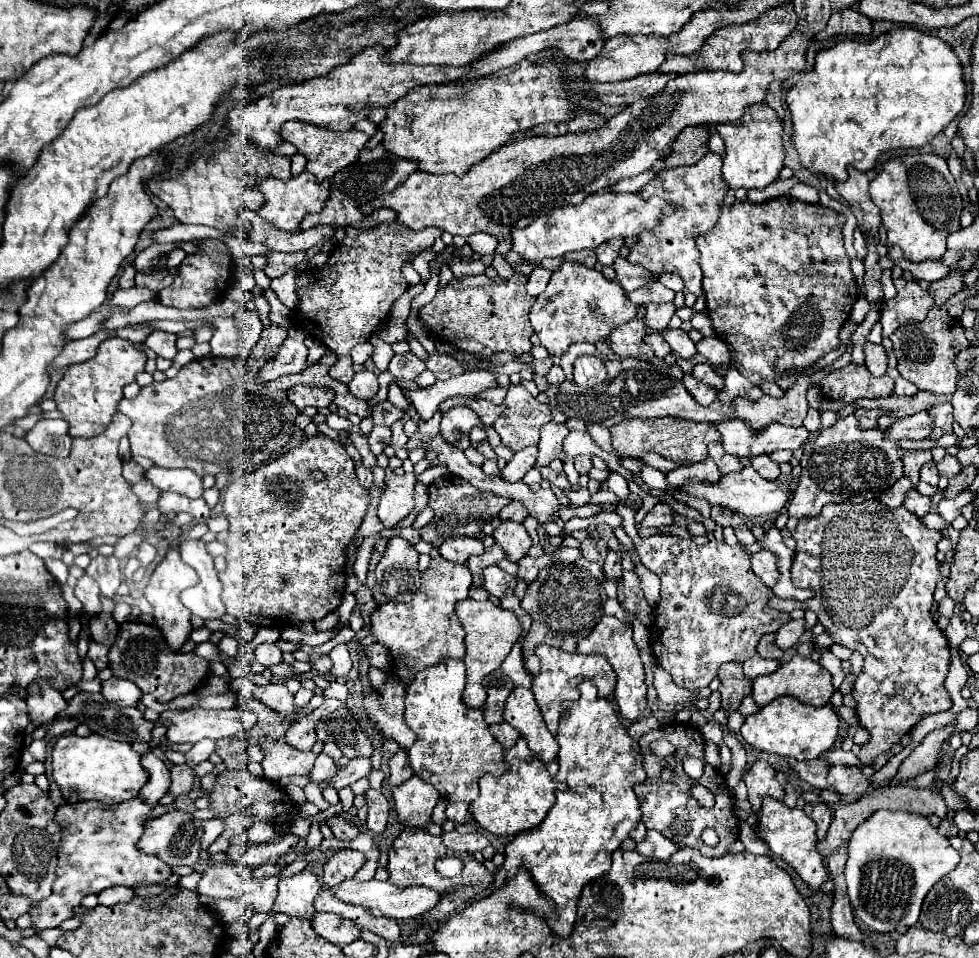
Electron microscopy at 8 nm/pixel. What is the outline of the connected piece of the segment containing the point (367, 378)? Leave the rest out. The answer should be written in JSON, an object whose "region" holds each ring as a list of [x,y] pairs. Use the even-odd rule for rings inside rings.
{"region":[[[360,371],[348,383],[348,391],[358,399],[370,401],[378,393],[378,379],[376,379],[376,375],[372,371]]]}

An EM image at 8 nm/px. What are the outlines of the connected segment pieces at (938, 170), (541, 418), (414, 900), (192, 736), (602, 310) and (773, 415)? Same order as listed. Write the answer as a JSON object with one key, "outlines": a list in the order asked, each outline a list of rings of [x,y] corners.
{"outlines":[[[[916,153],[886,161],[870,183],[870,195],[882,211],[888,243],[898,245],[908,261],[920,263],[942,257],[946,253],[946,237],[960,229],[962,197],[946,159],[940,155]]],[[[510,385],[504,411],[494,423],[494,429],[506,447],[522,451],[524,447],[538,445],[540,429],[548,421],[552,421],[552,413],[544,403],[536,401],[522,385]]],[[[354,879],[344,881],[342,885],[332,889],[336,897],[344,899],[346,903],[356,903],[362,905],[366,909],[374,909],[378,907],[386,917],[394,917],[394,919],[414,919],[420,917],[424,913],[428,913],[432,907],[436,907],[436,903],[444,897],[438,891],[432,891],[430,887],[408,887],[408,889],[398,889],[388,881],[364,881],[364,883],[356,883]]],[[[242,707],[230,709],[188,709],[188,711],[164,711],[160,721],[170,721],[168,739],[172,743],[196,743],[200,739],[234,737],[242,731],[250,731],[256,725],[256,715]]],[[[564,261],[562,267],[552,273],[546,291],[536,297],[530,311],[530,323],[548,353],[560,357],[568,351],[570,345],[578,341],[604,341],[612,329],[634,319],[636,313],[638,305],[626,297],[626,291],[616,281],[606,279],[598,269],[588,269],[586,265]]],[[[802,375],[788,391],[784,391],[784,397],[780,399],[770,395],[764,395],[758,401],[736,397],[732,401],[732,407],[736,407],[736,415],[732,417],[744,419],[754,431],[762,431],[772,423],[800,427],[808,411],[808,403],[806,403],[808,383],[810,379]]]]}

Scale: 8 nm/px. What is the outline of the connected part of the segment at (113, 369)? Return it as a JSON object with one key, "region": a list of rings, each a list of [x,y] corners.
{"region":[[[110,337],[102,341],[92,359],[78,365],[70,365],[64,377],[60,379],[54,395],[58,411],[62,411],[64,419],[70,423],[68,435],[70,437],[100,435],[108,427],[112,415],[118,409],[118,403],[122,399],[122,387],[126,383],[132,383],[136,375],[144,371],[144,365],[146,365],[146,353],[120,337]]]}

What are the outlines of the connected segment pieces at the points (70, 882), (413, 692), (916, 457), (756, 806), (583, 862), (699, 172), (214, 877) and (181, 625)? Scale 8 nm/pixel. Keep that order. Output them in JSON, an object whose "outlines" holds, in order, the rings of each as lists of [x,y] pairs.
{"outlines":[[[[140,797],[118,803],[68,803],[56,809],[56,823],[60,825],[60,847],[58,847],[58,867],[52,885],[52,895],[30,907],[32,923],[38,931],[60,927],[62,921],[74,915],[74,907],[90,893],[102,893],[104,889],[126,885],[162,885],[172,869],[158,857],[146,855],[136,847],[138,837],[144,833],[144,823],[150,819],[152,807]]],[[[448,659],[420,671],[406,693],[406,723],[418,737],[408,751],[414,773],[434,785],[442,799],[472,803],[478,779],[486,773],[500,777],[508,771],[508,765],[504,761],[504,747],[494,739],[482,711],[462,703],[465,684],[466,669],[458,659]]],[[[906,451],[904,457],[902,457],[902,463],[904,463],[904,477],[912,479],[912,483],[916,485],[918,483],[918,473],[920,473],[920,467],[924,463],[932,461],[932,455],[930,451]]],[[[766,761],[752,763],[750,771],[744,777],[744,783],[748,787],[748,801],[752,803],[752,811],[754,813],[760,811],[764,797],[784,799],[784,789],[776,779],[776,771]]],[[[584,681],[580,687],[580,699],[572,705],[562,703],[560,711],[560,727],[556,733],[556,741],[560,745],[558,763],[560,771],[554,777],[556,781],[562,781],[568,785],[568,791],[556,793],[556,803],[548,811],[548,817],[534,829],[518,833],[508,845],[506,845],[506,861],[502,869],[506,871],[506,879],[512,879],[520,867],[526,867],[532,875],[532,881],[536,887],[556,905],[556,913],[548,917],[548,925],[552,927],[554,935],[568,937],[574,921],[576,921],[576,905],[582,893],[582,887],[600,877],[610,867],[612,853],[620,847],[624,839],[628,839],[630,831],[640,821],[640,803],[636,799],[636,793],[632,791],[634,783],[646,779],[646,771],[642,767],[642,753],[638,747],[638,741],[634,741],[626,727],[620,723],[620,717],[616,715],[612,703],[608,699],[596,697],[596,687],[590,681]]],[[[706,153],[698,163],[688,167],[662,169],[658,177],[642,189],[642,197],[658,195],[660,199],[676,203],[676,211],[660,219],[654,229],[642,231],[636,245],[630,247],[628,255],[628,261],[646,267],[656,277],[660,277],[662,273],[678,273],[684,279],[686,289],[696,297],[702,295],[702,269],[698,265],[700,253],[696,249],[696,237],[716,225],[724,195],[728,191],[720,169],[722,157],[716,153]]],[[[308,853],[304,859],[296,859],[294,863],[286,865],[278,875],[274,877],[268,877],[268,879],[254,879],[252,875],[252,867],[248,865],[240,865],[240,863],[217,863],[208,867],[204,873],[202,873],[202,879],[198,883],[198,891],[200,895],[208,895],[212,899],[242,899],[244,907],[252,907],[254,913],[268,913],[272,909],[272,903],[276,899],[276,887],[278,887],[278,881],[288,877],[288,875],[296,875],[300,873],[308,859],[310,859],[312,853]]],[[[178,549],[168,551],[168,555],[162,559],[162,563],[154,569],[148,585],[146,585],[146,599],[152,605],[152,613],[156,619],[156,627],[162,631],[168,647],[172,647],[172,651],[180,651],[180,647],[188,641],[190,633],[192,633],[192,623],[190,623],[190,611],[182,605],[180,601],[180,591],[188,589],[192,585],[198,583],[198,575],[192,567],[188,567],[182,559]]]]}

